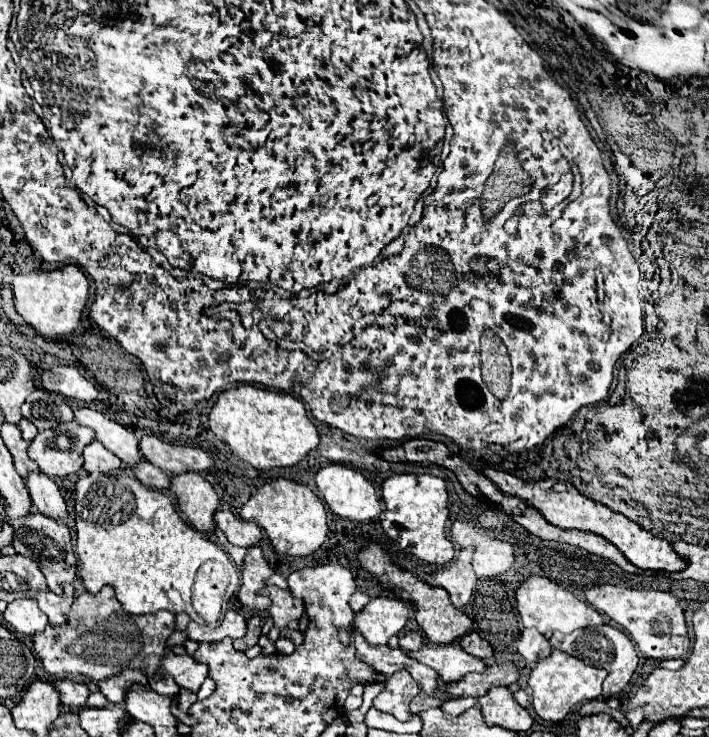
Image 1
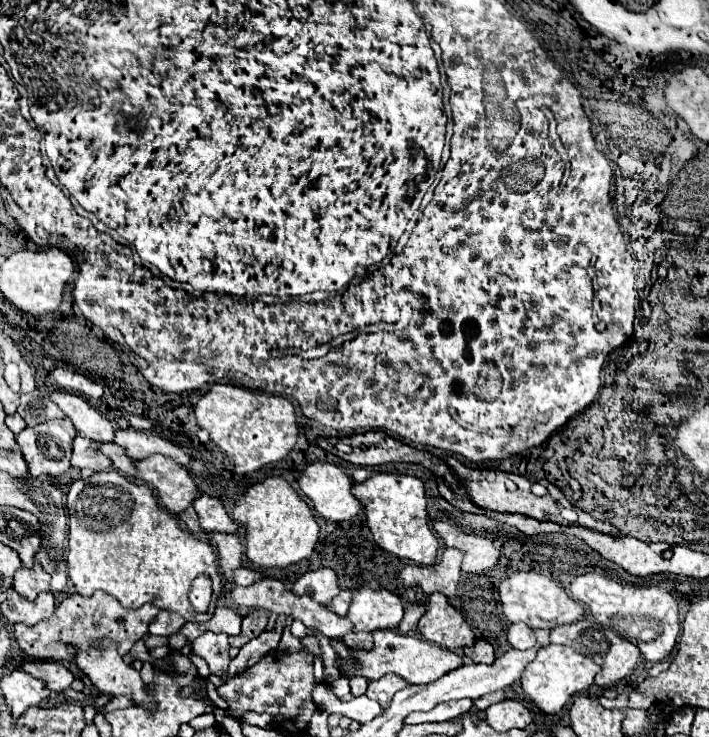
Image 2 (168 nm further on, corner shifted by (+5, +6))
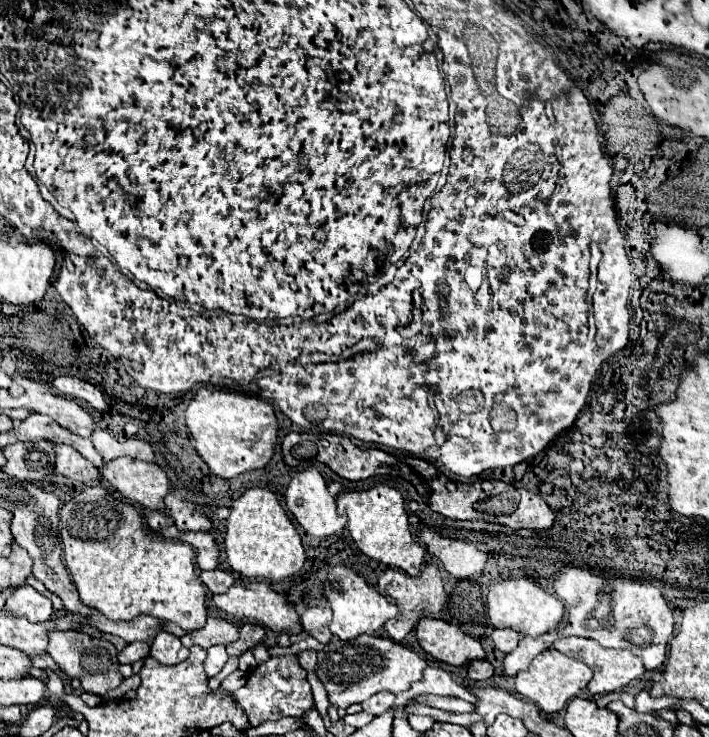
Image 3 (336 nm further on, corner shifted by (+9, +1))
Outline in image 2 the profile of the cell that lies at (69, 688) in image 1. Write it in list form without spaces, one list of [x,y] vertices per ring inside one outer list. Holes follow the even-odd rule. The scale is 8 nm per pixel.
[[[41,659],[23,661],[19,665],[19,669],[23,669],[25,673],[31,673],[33,677],[37,677],[41,681],[45,681],[47,687],[55,693],[61,693],[63,689],[67,689],[73,683],[73,673],[55,661],[41,661]]]

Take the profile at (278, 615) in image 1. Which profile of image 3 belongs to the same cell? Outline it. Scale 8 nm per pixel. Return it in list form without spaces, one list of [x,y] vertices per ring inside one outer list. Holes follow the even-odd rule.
[[[239,582],[239,584],[233,584],[229,588],[229,592],[215,594],[213,602],[217,604],[217,608],[225,610],[233,618],[247,618],[251,622],[261,622],[263,626],[267,626],[275,632],[285,632],[289,636],[305,632],[305,630],[301,630],[301,618],[295,612],[295,608],[289,606],[289,602],[285,600],[283,594],[271,590],[265,582]]]

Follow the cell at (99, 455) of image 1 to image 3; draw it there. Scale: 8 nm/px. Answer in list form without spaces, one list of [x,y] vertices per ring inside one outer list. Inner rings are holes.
[[[57,444],[57,460],[55,460],[55,472],[79,480],[83,484],[93,484],[101,478],[101,472],[97,466],[93,466],[87,458],[77,454],[73,446],[67,444]]]

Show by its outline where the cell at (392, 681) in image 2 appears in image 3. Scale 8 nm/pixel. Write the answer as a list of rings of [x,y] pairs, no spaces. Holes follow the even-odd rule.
[[[377,692],[377,694],[373,694],[373,698],[365,700],[361,706],[363,706],[365,712],[371,712],[371,714],[379,716],[379,714],[383,714],[387,708],[391,708],[393,702],[395,702],[395,694],[389,694],[389,692]]]

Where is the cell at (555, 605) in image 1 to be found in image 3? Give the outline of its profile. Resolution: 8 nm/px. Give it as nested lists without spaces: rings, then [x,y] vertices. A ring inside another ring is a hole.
[[[519,578],[519,580],[503,580],[489,588],[487,614],[495,628],[513,628],[523,636],[537,638],[559,626],[565,614],[565,606],[559,598],[547,594],[541,586],[533,584],[527,578]]]

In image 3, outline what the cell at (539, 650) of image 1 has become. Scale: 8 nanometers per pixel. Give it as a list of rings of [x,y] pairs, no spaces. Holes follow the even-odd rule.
[[[511,628],[493,630],[491,638],[493,638],[497,650],[501,650],[501,652],[505,652],[505,654],[511,652],[511,650],[515,650],[515,648],[517,648],[517,642],[519,642],[519,634],[517,634],[515,630],[511,630]]]

